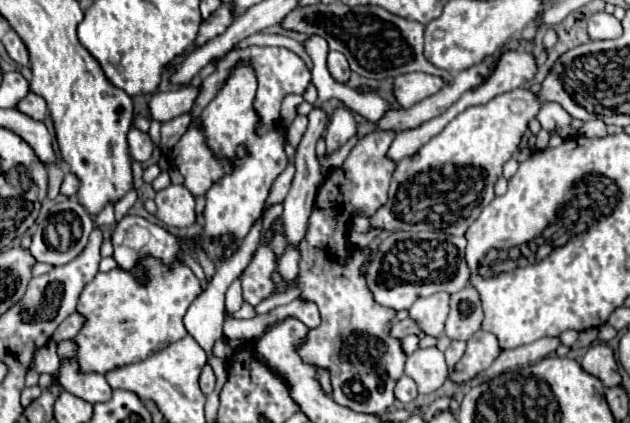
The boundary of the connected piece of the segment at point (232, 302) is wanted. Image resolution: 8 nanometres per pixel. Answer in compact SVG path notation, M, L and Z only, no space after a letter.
M235 278L227 290L227 312L233 314L235 310L239 310L243 304L243 298L241 298L241 278Z

